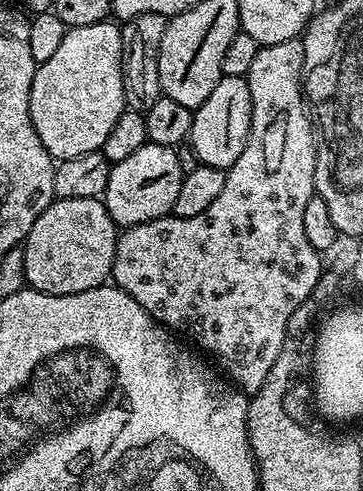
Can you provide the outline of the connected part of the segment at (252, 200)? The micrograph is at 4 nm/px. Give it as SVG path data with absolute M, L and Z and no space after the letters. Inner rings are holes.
M297 38L277 44L263 45L258 50L257 56L254 57L254 63L251 64L246 77L252 99L250 134L246 138L246 146L242 150L242 154L238 154L238 162L234 162L234 166L226 169L226 186L222 186L222 194L218 194L218 198L214 198L214 202L210 202L210 206L206 206L206 210L202 210L202 214L194 214L194 218L182 218L169 214L157 220L135 224L133 228L124 228L119 233L112 263L111 279L114 281L115 287L130 294L130 298L134 298L134 302L138 302L138 306L145 308L165 328L181 337L189 336L189 338L184 338L191 341L201 353L211 357L215 367L237 388L248 394L256 392L262 386L262 382L266 382L266 374L270 374L270 366L274 366L274 358L278 358L285 340L290 335L288 331L290 314L294 314L294 310L298 310L298 306L302 306L302 302L311 300L312 291L314 286L318 286L322 271L321 253L316 252L314 246L310 246L310 242L306 242L306 230L302 230L302 213L306 210L306 202L310 202L310 198L316 191L316 133L310 113L304 103L303 74L303 39Z

